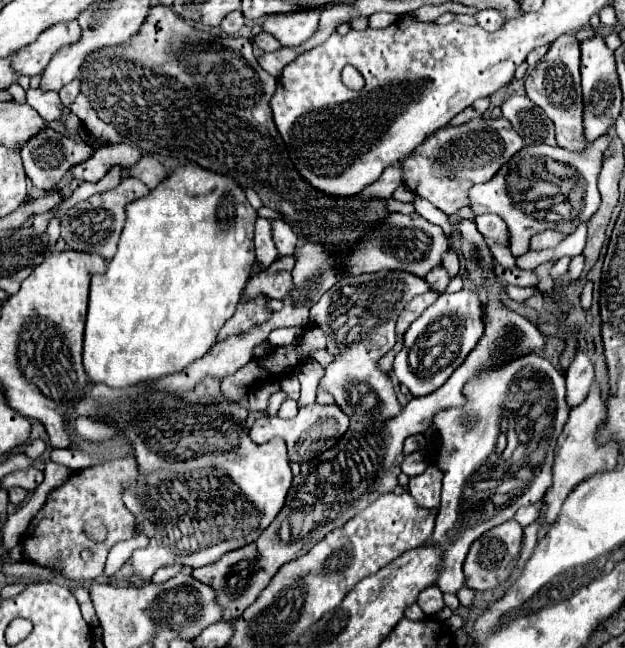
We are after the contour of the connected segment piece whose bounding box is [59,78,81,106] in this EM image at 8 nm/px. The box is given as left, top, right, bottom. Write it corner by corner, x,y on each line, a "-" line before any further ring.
75,78
71,84
63,86
63,88
61,88
61,92
59,92
61,102
63,102
65,106
69,106
69,104
75,100
75,96
79,94
79,88
81,88
81,80
79,80
79,78

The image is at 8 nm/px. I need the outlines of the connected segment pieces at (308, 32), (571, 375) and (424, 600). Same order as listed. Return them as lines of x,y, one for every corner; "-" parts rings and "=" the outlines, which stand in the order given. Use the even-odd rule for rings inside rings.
295,12
295,14
273,14
261,24
265,32
275,36
283,48
299,48
315,32
319,24
319,12
=
577,350
567,374
567,404
573,408
587,396
587,386
593,380
593,362
583,350
=
431,586
431,588
427,588
419,594
417,603
427,616
431,616
445,606
443,592
437,586

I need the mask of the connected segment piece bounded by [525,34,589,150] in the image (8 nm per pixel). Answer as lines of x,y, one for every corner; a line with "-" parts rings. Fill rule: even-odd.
573,34
559,36
549,52
529,70
525,78
525,92
555,124
557,144
565,150
583,150
589,142
583,140
583,100
581,100
581,78
579,78
579,40

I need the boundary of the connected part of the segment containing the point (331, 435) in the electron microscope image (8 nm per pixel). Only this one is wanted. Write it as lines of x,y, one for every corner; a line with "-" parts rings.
311,404
311,406
303,406
299,408
299,414
291,420
283,420
279,416
261,416
255,420
255,424
249,430
249,436
253,442
263,444
275,436
281,436
287,444
287,454
291,462
309,462
315,456
319,456
321,452
333,448
337,444
337,440
347,432
349,428
349,418
339,410
339,406
321,406
321,404

